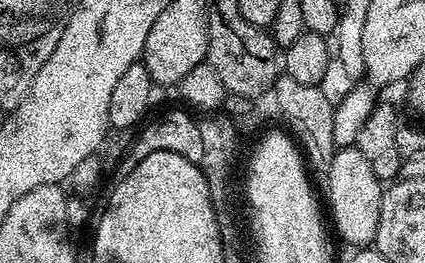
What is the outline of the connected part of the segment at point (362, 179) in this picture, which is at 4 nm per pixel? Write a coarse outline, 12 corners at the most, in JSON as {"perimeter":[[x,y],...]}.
{"perimeter":[[355,145],[326,174],[336,233],[348,247],[376,240],[384,189]]}

